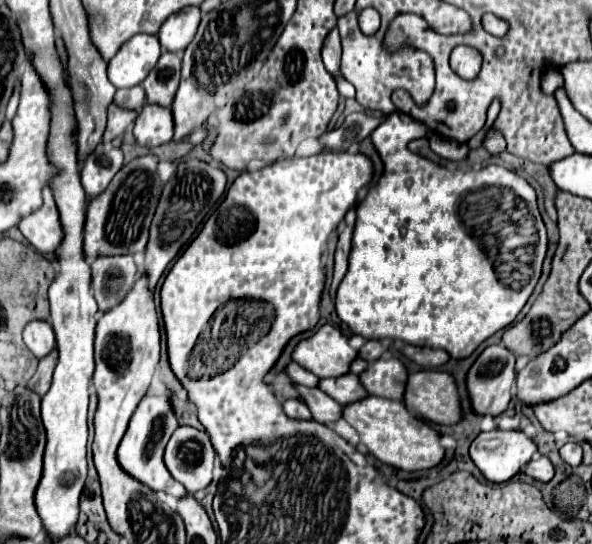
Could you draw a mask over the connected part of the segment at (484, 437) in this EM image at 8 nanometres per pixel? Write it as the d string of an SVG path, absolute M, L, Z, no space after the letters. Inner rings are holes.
M492 429L480 433L470 445L470 457L488 481L502 483L512 479L538 451L534 439L522 431Z

